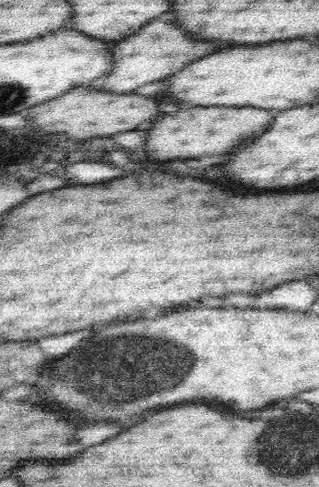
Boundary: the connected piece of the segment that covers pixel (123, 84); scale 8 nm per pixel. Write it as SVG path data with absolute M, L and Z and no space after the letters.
M154 20L150 24L146 24L140 32L136 32L136 36L130 36L126 40L116 41L112 46L112 59L114 66L112 70L92 82L92 87L110 91L112 94L130 93L140 86L158 82L166 76L176 74L178 70L186 68L188 64L192 64L194 60L200 60L208 54L220 51L220 44L216 42L208 42L208 40L198 40L194 36L188 36L182 26L174 24L174 22L162 22L162 20Z

